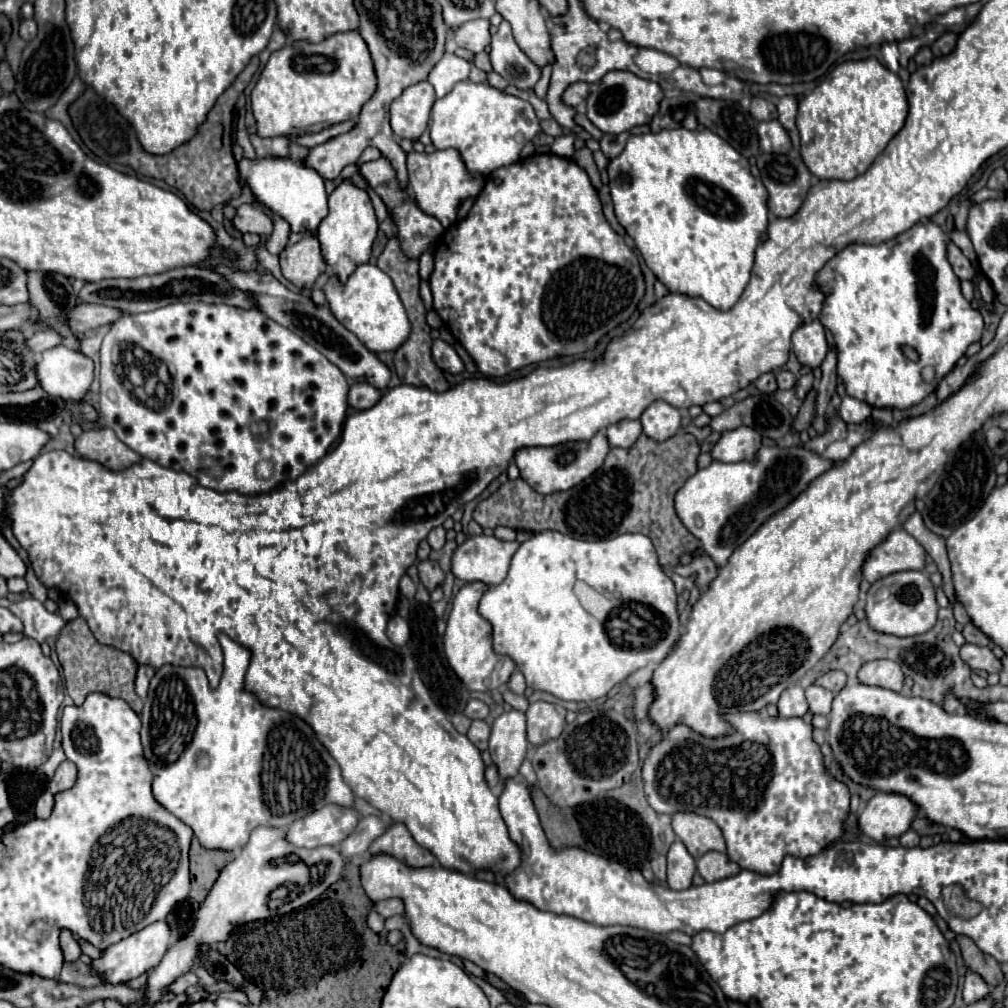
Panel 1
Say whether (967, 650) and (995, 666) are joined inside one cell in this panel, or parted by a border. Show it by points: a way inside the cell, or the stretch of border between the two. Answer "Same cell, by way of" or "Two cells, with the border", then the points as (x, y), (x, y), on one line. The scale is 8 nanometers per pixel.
Same cell, by way of (979, 656)

